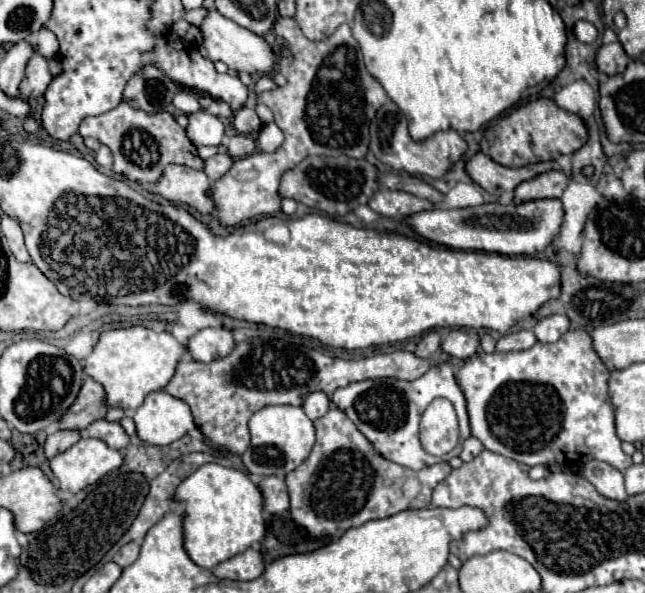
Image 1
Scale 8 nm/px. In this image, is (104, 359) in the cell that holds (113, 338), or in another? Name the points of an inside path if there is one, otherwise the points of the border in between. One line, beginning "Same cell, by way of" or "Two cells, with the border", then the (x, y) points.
Same cell, by way of (104, 349)

